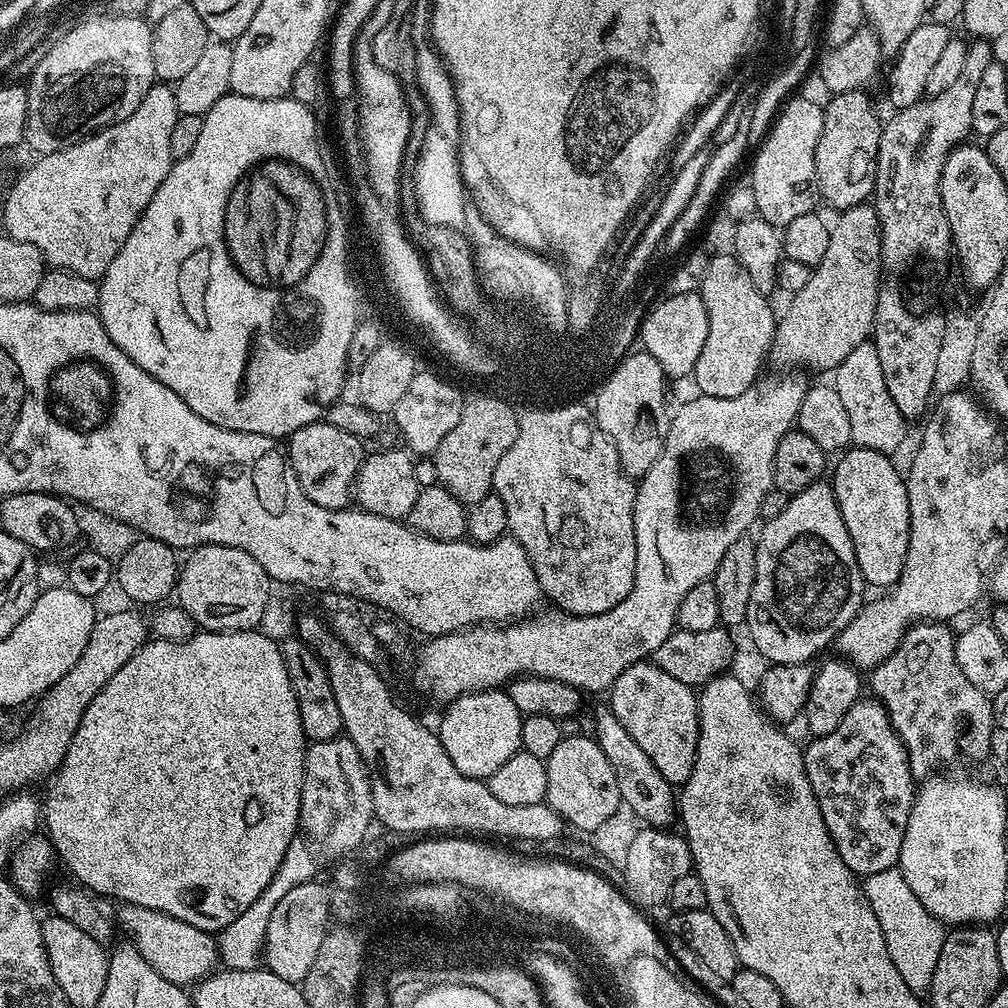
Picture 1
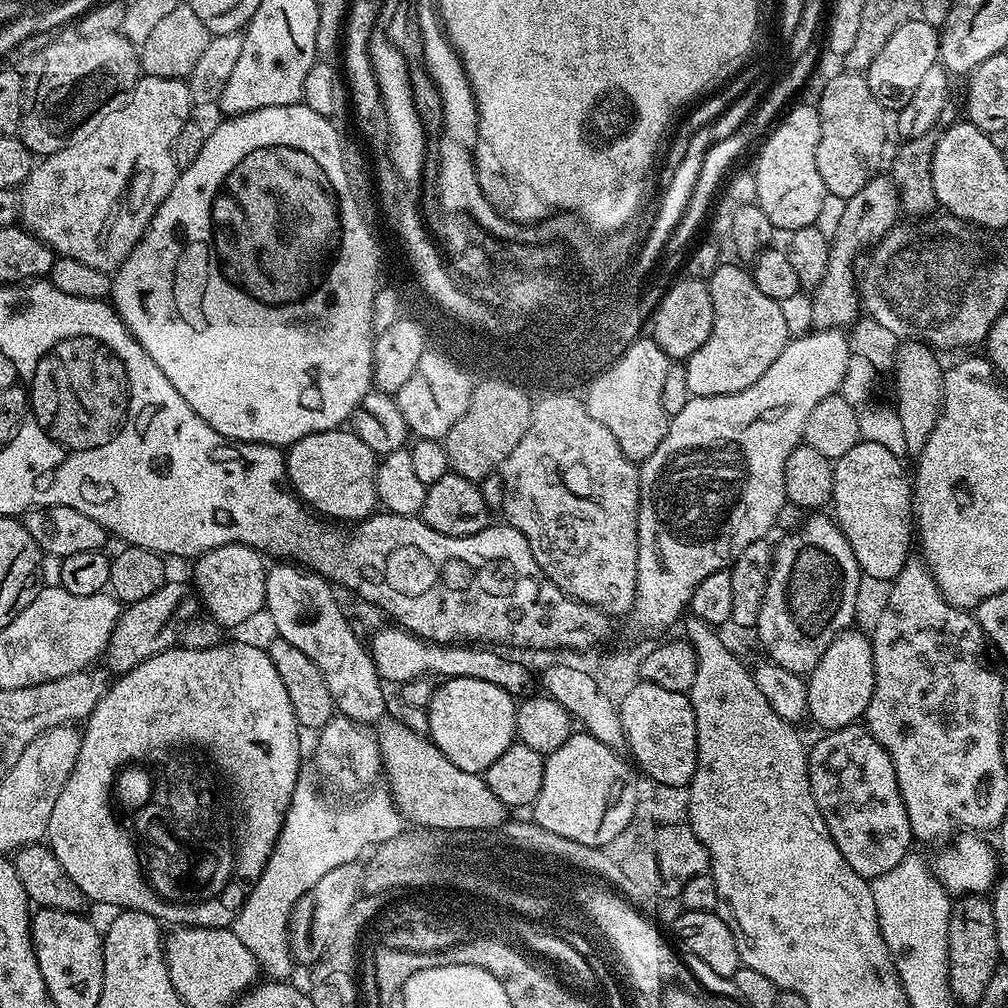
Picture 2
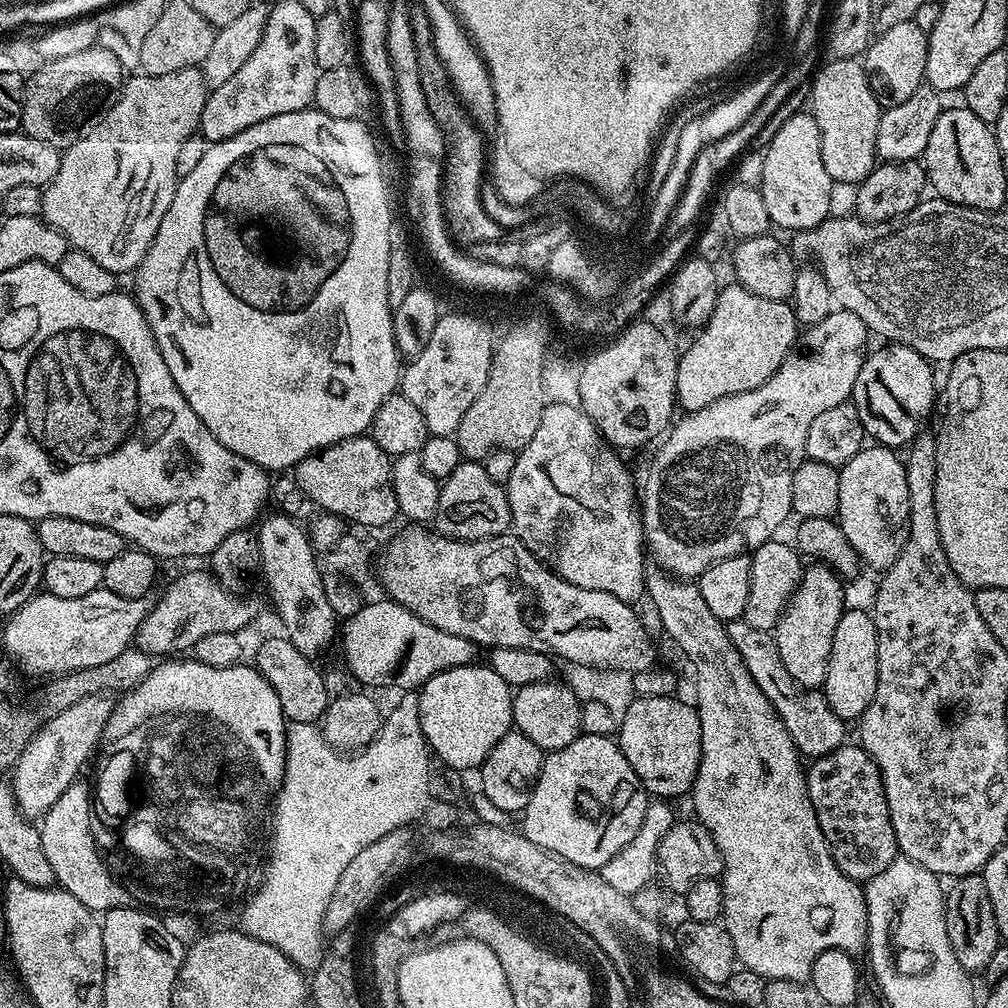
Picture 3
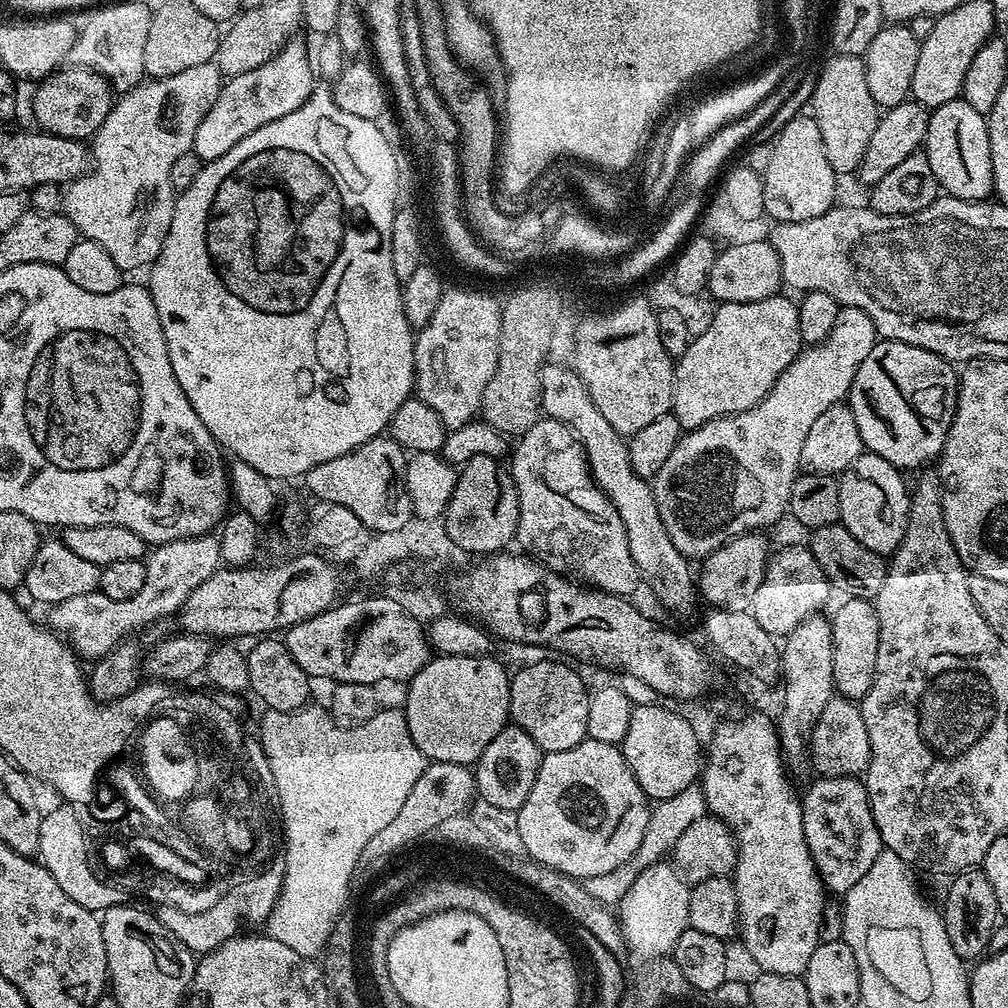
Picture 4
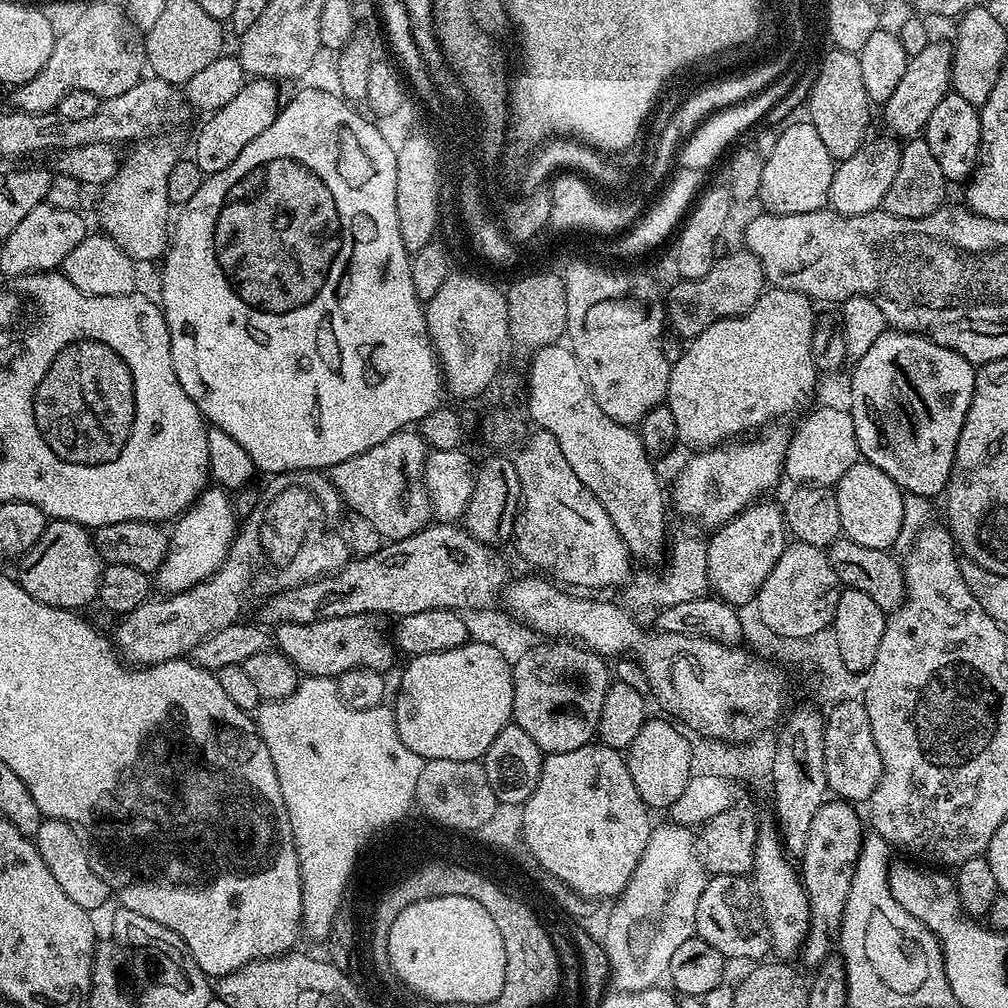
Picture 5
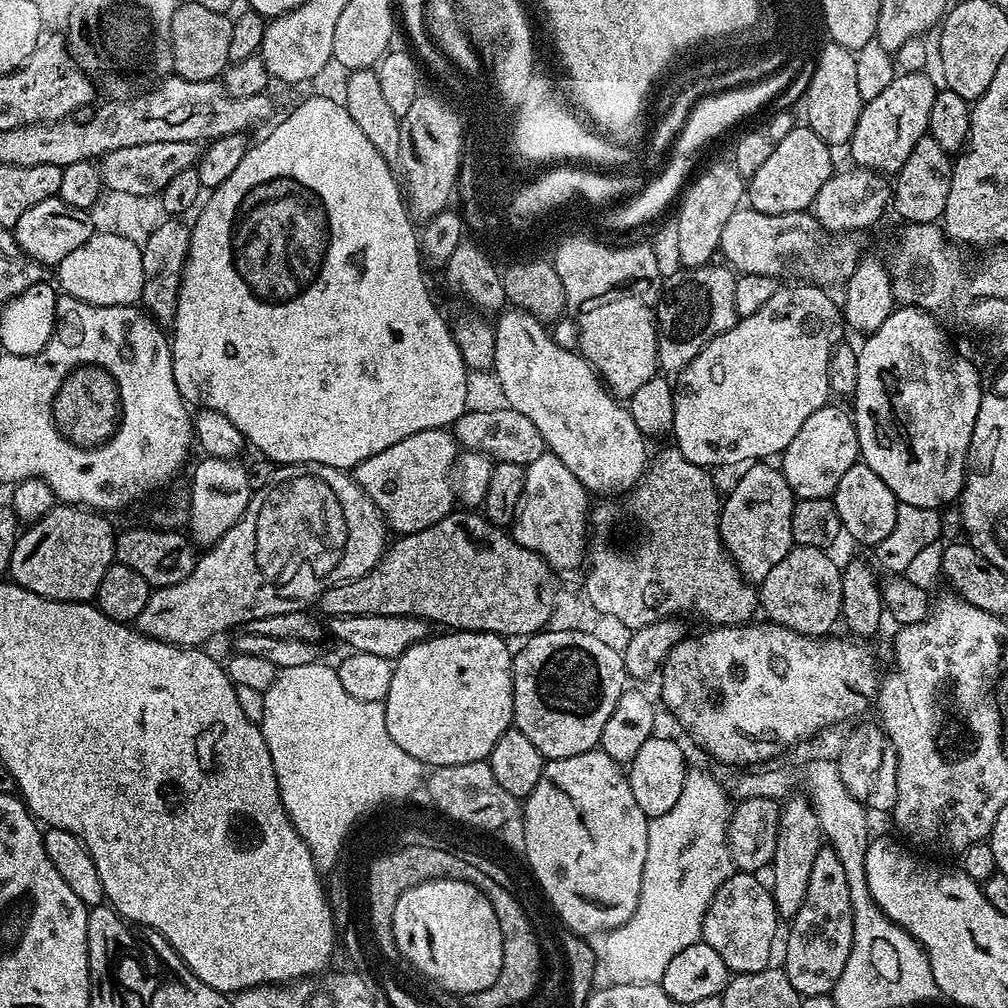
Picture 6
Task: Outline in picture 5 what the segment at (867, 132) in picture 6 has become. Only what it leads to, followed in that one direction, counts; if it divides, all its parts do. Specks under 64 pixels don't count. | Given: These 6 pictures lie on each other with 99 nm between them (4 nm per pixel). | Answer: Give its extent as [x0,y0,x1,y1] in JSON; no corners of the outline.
[882,42,952,138]

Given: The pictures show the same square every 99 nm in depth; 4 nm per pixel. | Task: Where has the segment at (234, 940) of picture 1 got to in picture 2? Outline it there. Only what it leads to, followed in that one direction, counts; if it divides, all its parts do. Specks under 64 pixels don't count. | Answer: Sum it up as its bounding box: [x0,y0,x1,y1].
[230,774,406,982]

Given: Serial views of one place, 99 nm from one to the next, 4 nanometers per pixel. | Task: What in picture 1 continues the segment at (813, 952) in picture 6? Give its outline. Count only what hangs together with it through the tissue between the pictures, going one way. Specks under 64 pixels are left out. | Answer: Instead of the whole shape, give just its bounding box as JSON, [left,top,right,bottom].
[803,698,914,878]

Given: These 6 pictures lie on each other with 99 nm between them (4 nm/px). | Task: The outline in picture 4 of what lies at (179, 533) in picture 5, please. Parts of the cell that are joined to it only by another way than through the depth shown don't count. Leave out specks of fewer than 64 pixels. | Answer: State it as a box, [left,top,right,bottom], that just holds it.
[47,534,222,661]

